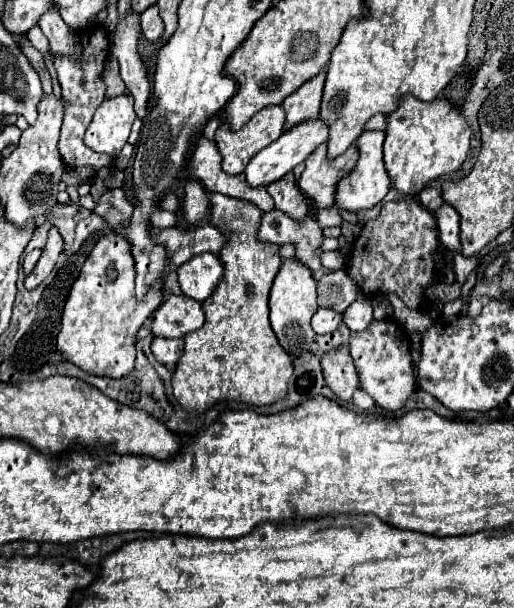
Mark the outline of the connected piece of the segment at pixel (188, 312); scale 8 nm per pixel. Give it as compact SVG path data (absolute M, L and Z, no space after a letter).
M170 295L150 317L150 331L158 337L184 337L202 325L202 305L186 295Z

